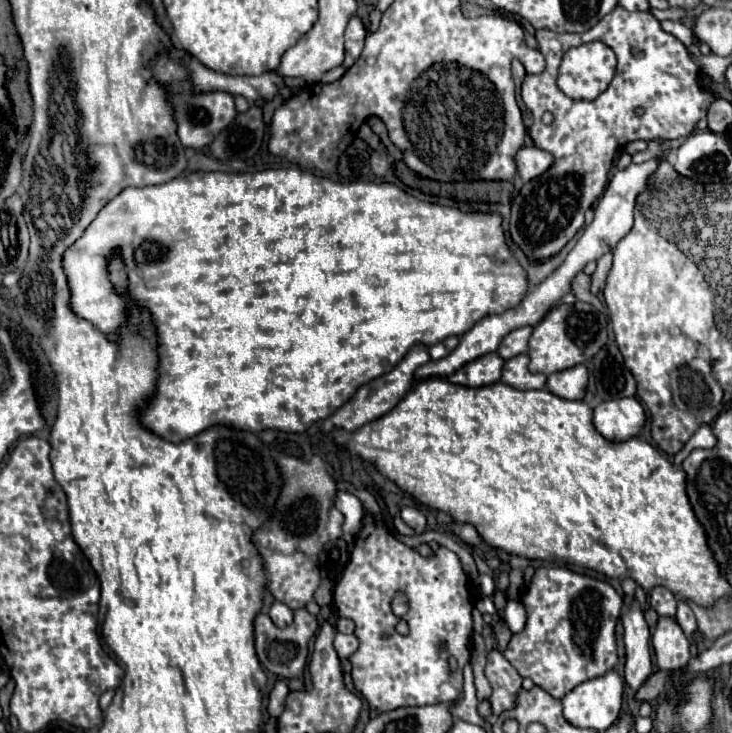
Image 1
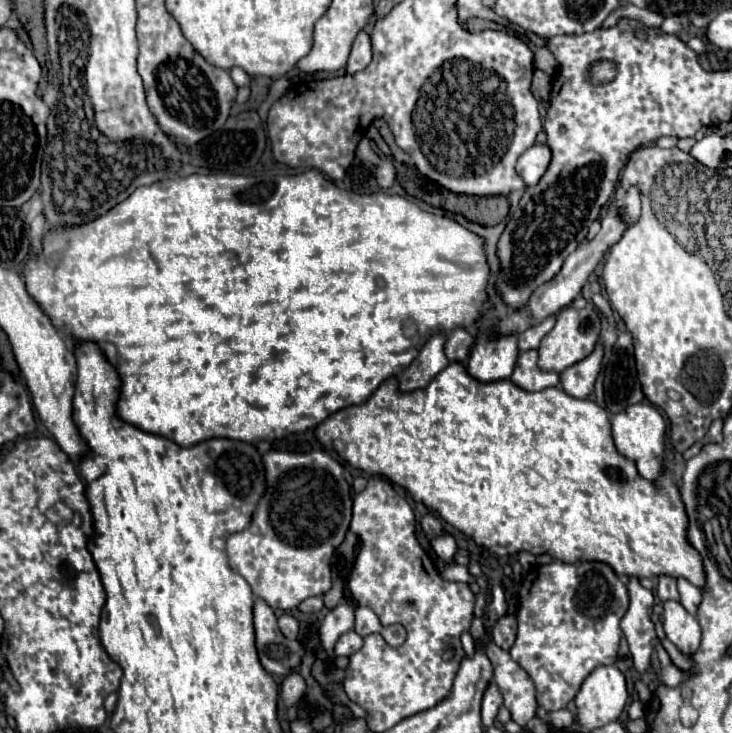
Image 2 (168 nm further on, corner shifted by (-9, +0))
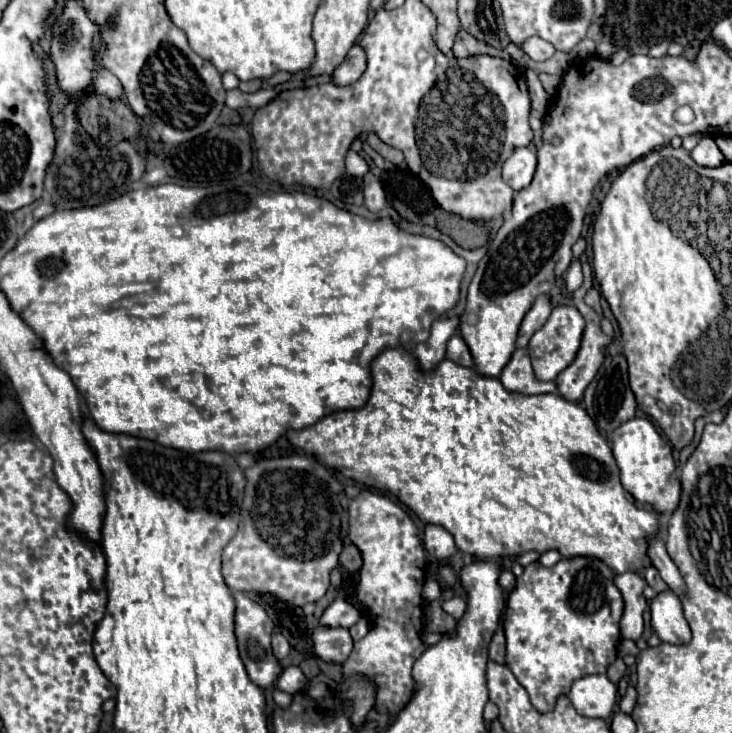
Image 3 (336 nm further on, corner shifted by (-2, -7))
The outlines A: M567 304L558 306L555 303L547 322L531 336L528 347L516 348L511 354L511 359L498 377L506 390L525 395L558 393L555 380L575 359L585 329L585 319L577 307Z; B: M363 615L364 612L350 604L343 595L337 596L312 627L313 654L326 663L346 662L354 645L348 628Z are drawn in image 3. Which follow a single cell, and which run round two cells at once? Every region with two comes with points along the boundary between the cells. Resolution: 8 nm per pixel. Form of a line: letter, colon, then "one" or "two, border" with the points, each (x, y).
A: two, border (528, 347), (529, 360), (534, 375), (538, 379), (554, 381)
B: two, border (316, 624), (331, 627), (340, 626), (347, 629)

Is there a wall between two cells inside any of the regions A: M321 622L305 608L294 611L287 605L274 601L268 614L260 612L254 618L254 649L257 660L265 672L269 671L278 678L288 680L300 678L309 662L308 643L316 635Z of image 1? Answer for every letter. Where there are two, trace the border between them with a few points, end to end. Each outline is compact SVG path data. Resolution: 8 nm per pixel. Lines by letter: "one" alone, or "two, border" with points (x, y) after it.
A: two, border (295, 613), (292, 621), (283, 627), (278, 627), (267, 616), (268, 614)

